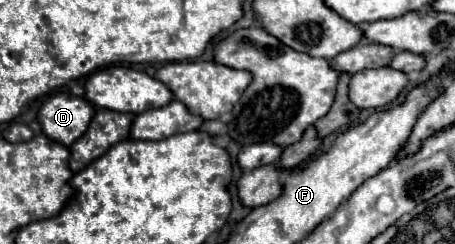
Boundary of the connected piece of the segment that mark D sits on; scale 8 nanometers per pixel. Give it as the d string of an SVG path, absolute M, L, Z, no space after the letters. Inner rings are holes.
M56 94L48 98L38 114L46 136L64 146L72 146L86 132L90 118L94 118L94 106L90 106L86 98L72 94Z

